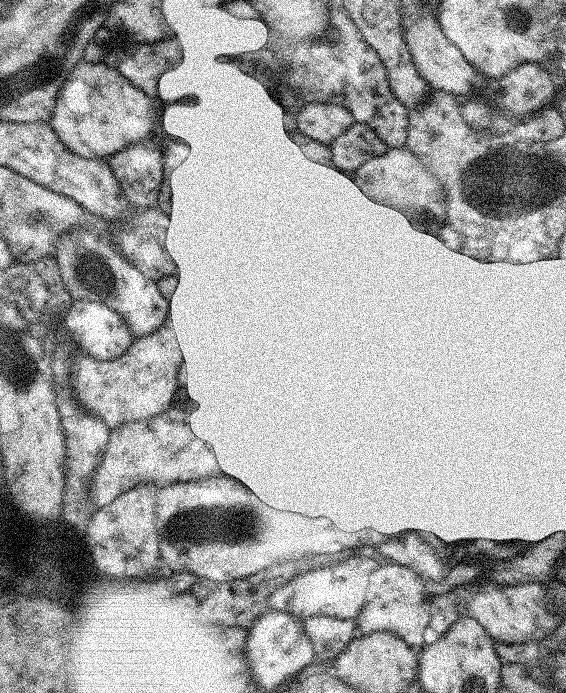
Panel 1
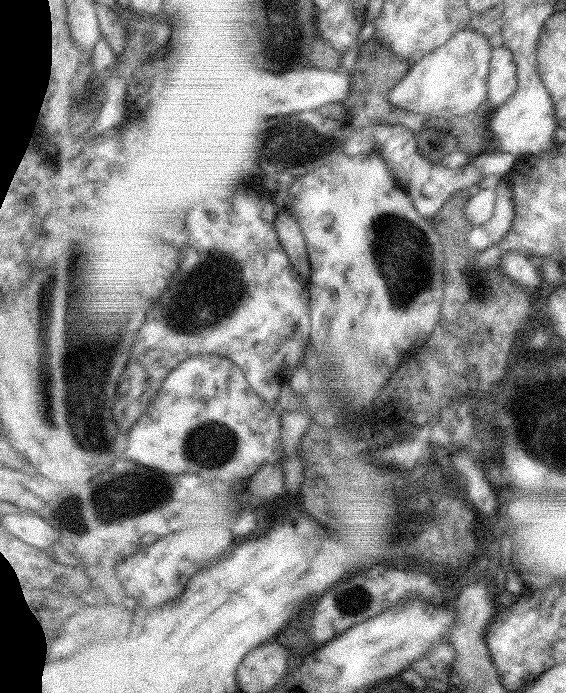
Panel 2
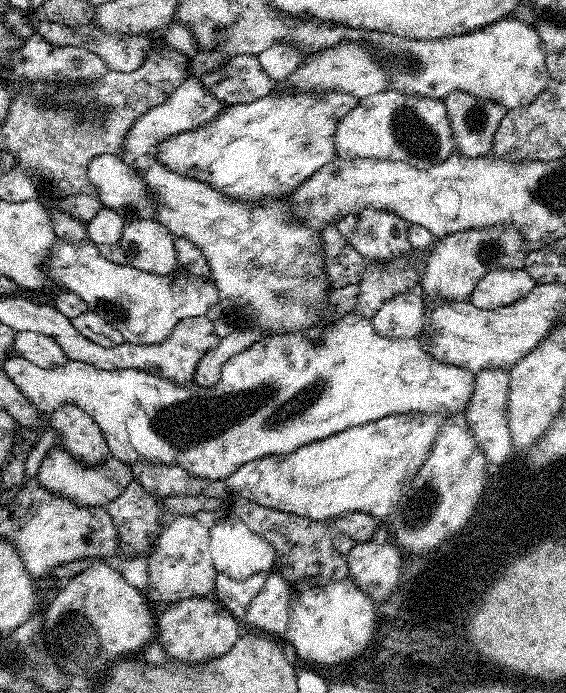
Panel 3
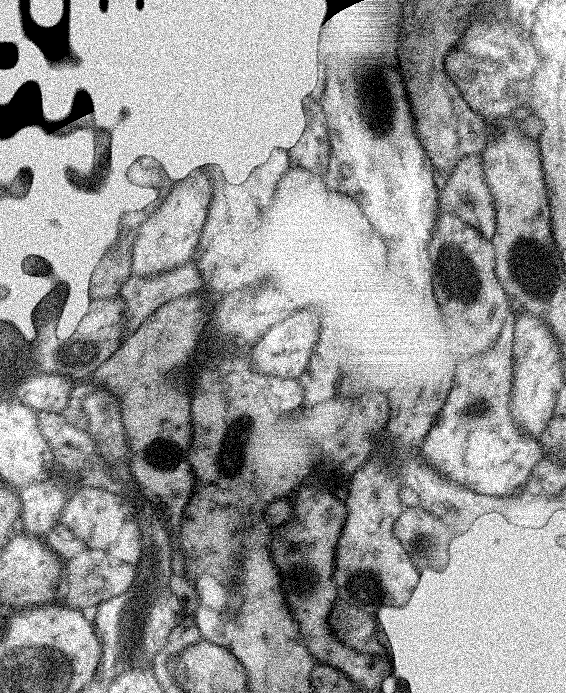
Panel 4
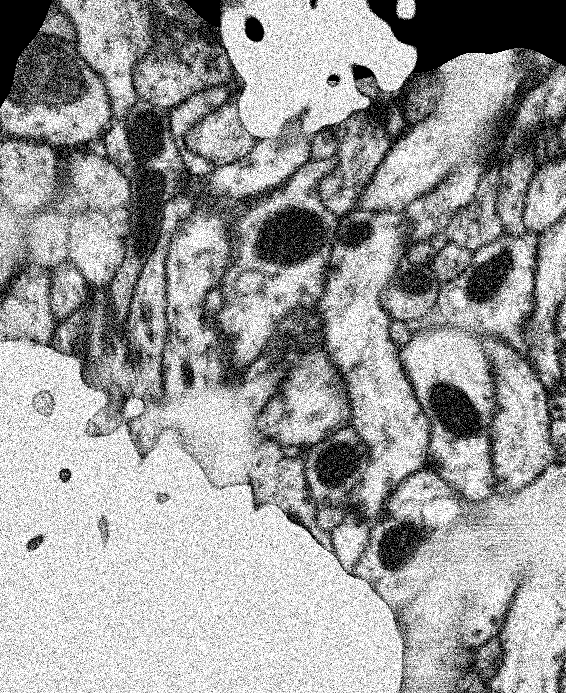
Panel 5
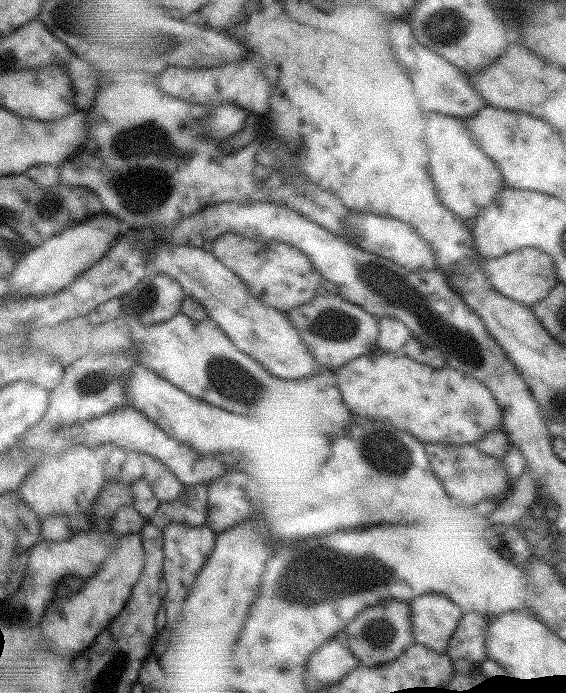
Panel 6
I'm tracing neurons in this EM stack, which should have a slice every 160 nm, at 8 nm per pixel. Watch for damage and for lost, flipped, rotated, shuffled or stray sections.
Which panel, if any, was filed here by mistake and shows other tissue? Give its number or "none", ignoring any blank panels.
2

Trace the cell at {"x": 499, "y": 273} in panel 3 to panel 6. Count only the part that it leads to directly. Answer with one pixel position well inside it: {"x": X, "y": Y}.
{"x": 528, "y": 274}

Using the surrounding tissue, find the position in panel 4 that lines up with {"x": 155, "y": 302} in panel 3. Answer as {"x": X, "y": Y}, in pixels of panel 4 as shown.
{"x": 372, "y": 550}

